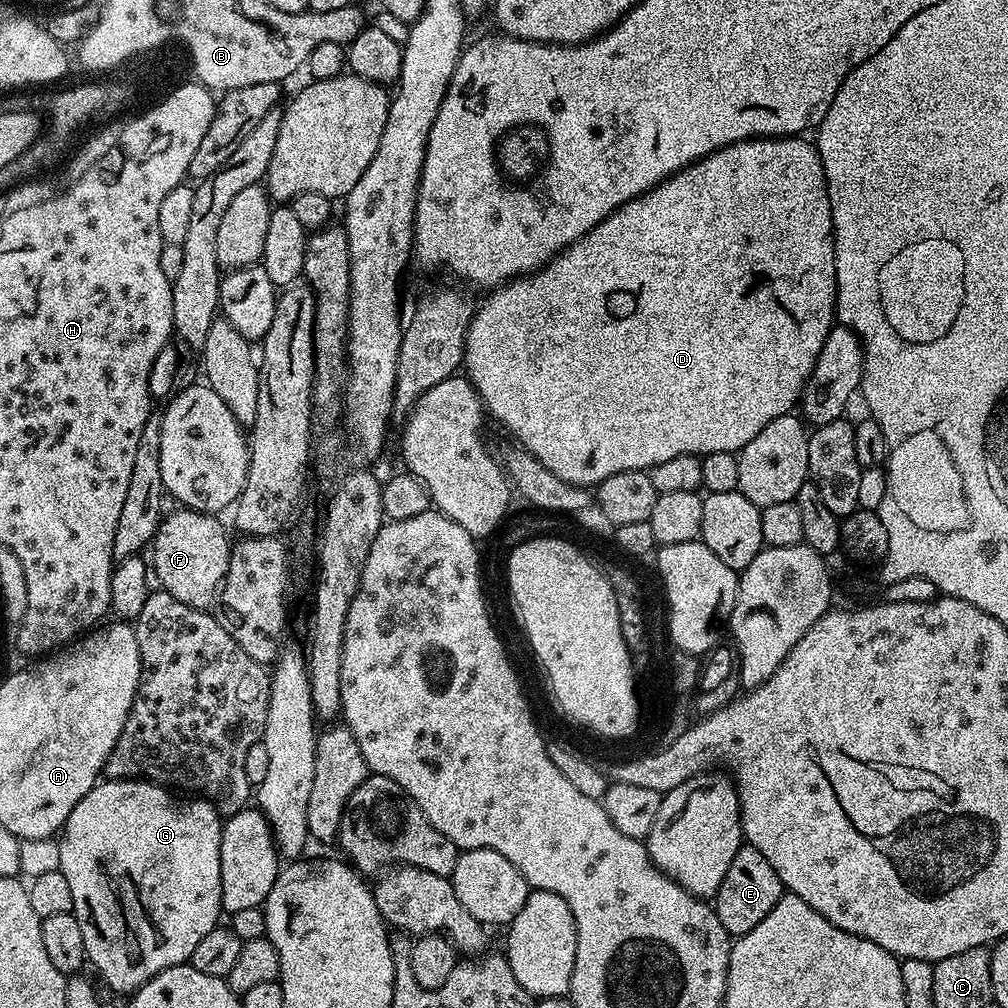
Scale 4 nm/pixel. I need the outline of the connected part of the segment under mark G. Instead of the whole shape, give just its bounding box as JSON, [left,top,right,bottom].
[58,779,222,994]

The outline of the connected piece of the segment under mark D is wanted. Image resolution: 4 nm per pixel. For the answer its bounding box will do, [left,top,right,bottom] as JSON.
[464,136,836,486]

